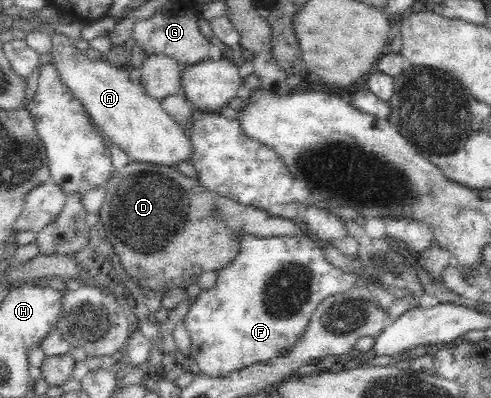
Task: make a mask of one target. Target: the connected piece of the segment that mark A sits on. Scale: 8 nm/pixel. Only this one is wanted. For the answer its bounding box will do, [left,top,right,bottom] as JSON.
[44,34,192,166]

